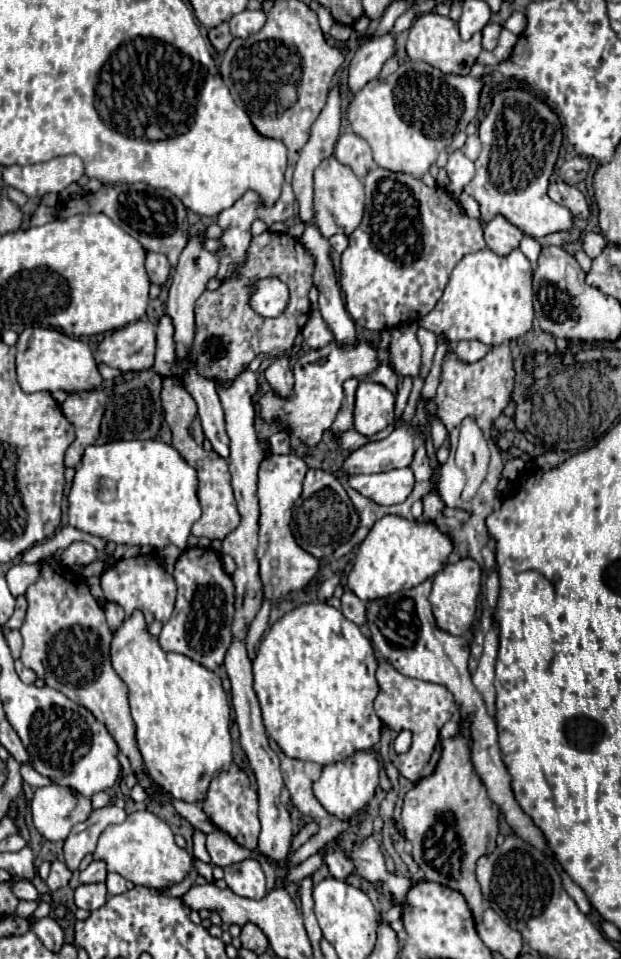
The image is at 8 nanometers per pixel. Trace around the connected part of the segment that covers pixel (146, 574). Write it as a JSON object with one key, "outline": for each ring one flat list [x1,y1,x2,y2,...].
{"outline":[[140,554,136,558,116,560,102,574,100,580,102,580,104,598,118,602,126,610,126,616,130,616,136,608,140,608,144,612,148,624,156,618,162,622,168,622,168,618,174,610,174,602,176,602,176,584,174,584,174,578,160,566,160,562,154,554]]}

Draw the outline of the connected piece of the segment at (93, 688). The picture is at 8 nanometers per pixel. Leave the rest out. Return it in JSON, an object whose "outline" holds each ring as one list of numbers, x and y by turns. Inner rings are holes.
{"outline":[[48,562,40,574,40,580,26,592,28,612,20,628,20,634,24,636,22,664,32,668,50,688,76,700,106,724,120,752,130,758,142,788,152,794,150,778,144,774,144,760,140,760,140,752,136,752,136,728,128,710,128,688,110,664,112,630,106,624,102,606,90,594,86,580,78,572,68,570,58,562]]}

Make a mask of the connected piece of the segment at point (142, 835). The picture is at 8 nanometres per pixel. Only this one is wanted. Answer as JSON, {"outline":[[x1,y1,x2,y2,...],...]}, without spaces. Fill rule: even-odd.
{"outline":[[148,810,134,812,122,824,108,826,98,838,94,858,104,860,108,864,108,872,116,872,132,884,144,888,166,888,178,884,192,870,190,854,176,846,168,824]]}

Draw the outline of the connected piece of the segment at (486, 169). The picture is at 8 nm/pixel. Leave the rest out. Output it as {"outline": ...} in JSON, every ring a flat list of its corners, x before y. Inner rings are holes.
{"outline":[[506,88,496,92,486,118,478,126,478,136,482,142,482,152,476,158,476,176,464,188,464,192,468,192,478,202,482,226,486,226,494,216,504,216,510,224,532,238,542,238,546,234,572,228,572,214,568,208,552,202,546,194,562,146,562,122,544,100,536,98,526,88]]}

